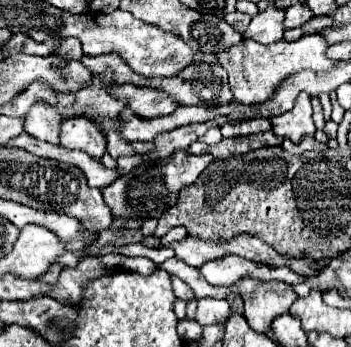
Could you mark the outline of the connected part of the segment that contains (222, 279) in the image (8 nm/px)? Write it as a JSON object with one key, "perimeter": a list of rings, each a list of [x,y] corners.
{"perimeter":[[[229,255],[225,259],[217,259],[217,261],[205,263],[199,269],[199,273],[213,287],[231,287],[231,285],[239,283],[245,277],[253,277],[253,279],[261,279],[261,281],[279,279],[279,281],[285,281],[289,285],[303,281],[303,277],[293,273],[289,267],[277,267],[275,269],[275,267],[253,263],[253,261],[235,257],[235,255]]]}

